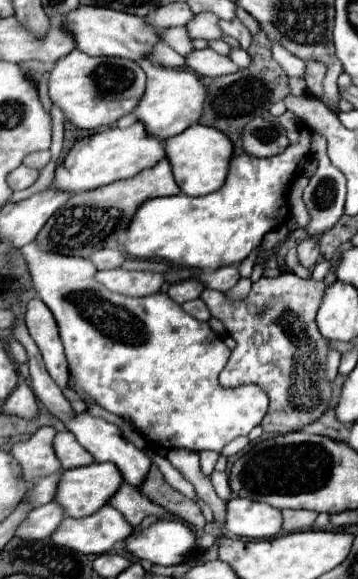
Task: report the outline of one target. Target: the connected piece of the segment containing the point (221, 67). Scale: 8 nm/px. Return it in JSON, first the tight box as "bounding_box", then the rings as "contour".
{"bounding_box":[186,47,240,77],"contour":[[[210,47],[188,53],[186,55],[186,65],[202,77],[220,77],[224,73],[236,73],[236,69],[240,69],[228,57],[218,55]]]}

